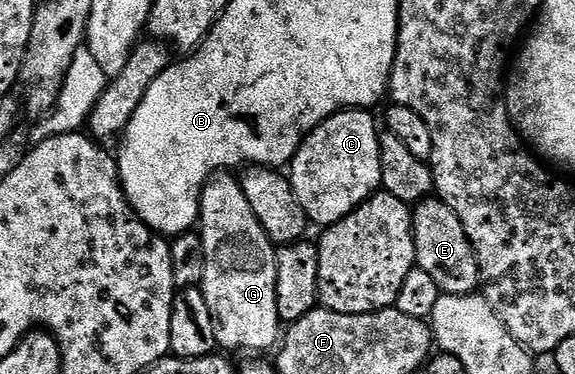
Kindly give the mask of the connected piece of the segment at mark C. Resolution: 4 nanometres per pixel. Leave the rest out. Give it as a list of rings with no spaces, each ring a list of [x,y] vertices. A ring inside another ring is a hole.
[[[344,109],[333,113],[323,125],[314,128],[296,151],[288,166],[290,186],[307,218],[318,227],[335,225],[348,216],[353,209],[364,204],[369,197],[379,192],[382,183],[382,160],[380,159],[380,125],[374,122],[373,112],[364,109]]]

